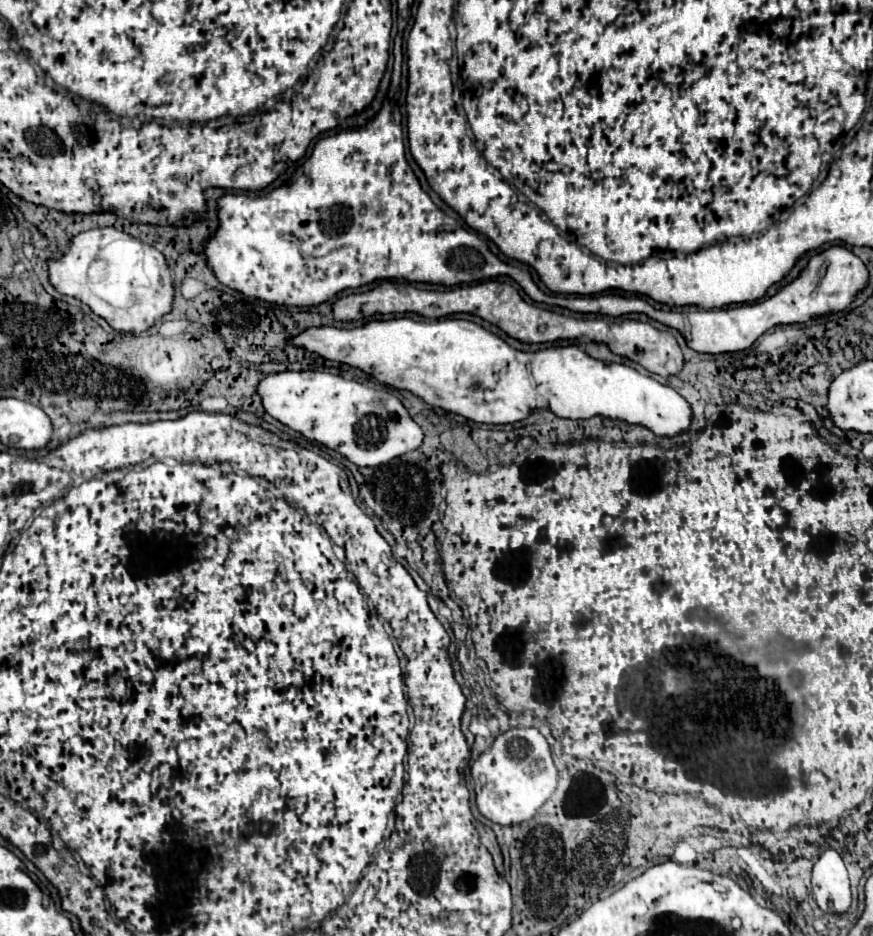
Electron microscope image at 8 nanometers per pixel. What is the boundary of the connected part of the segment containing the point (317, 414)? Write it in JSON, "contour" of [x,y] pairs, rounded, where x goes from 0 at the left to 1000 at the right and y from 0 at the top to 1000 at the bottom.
{"contour":[[[370,394],[329,395],[321,400],[305,402],[296,412],[296,421],[300,425],[305,440],[314,444],[316,449],[321,449],[323,453],[332,455],[334,459],[389,483],[394,489],[399,489],[408,498],[435,498],[435,496],[451,491],[454,487],[479,481],[486,468],[483,457],[472,449],[463,432],[454,423],[449,423],[446,416],[436,415],[436,417],[434,413],[431,416],[427,409],[423,412],[419,409],[399,406],[392,401],[380,400]]]}

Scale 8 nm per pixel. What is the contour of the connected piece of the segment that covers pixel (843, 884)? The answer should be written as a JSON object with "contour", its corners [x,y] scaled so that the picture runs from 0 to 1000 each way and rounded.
{"contour":[[[944,908],[930,932],[932,962],[942,974],[967,976],[976,966],[974,940],[964,915],[958,908]]]}

